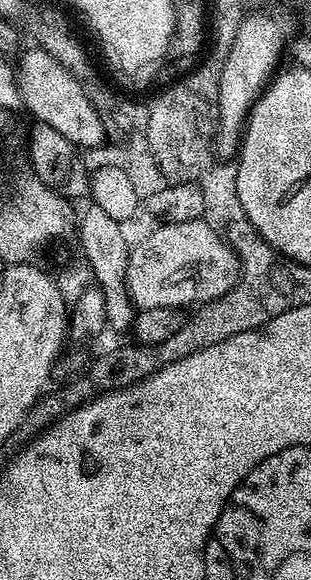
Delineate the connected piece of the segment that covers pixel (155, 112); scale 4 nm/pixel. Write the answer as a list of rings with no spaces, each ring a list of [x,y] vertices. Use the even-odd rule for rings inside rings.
[[[202,66],[180,79],[168,90],[148,102],[136,100],[123,101],[122,118],[144,134],[148,142],[147,151],[154,159],[158,171],[165,176],[167,183],[189,184],[199,181],[206,171],[215,163],[212,154],[212,144],[218,134],[217,107],[219,96],[219,71],[214,67]]]

